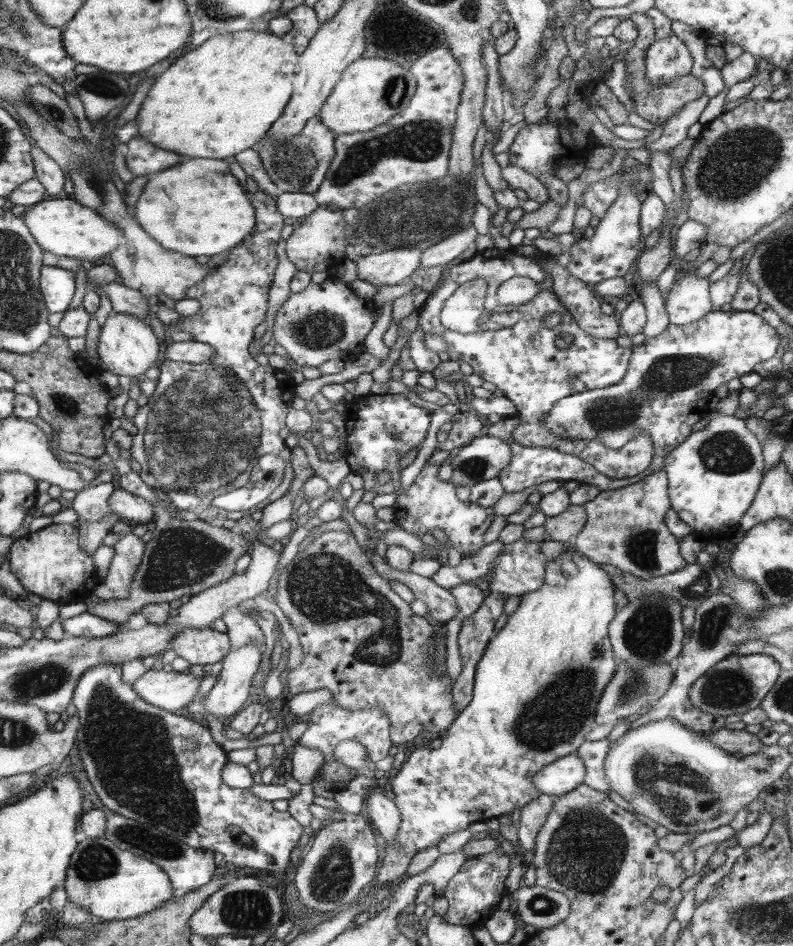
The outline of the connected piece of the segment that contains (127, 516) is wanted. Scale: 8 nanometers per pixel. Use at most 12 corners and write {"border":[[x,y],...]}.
{"border":[[123,488],[108,505],[125,526],[147,532],[154,506]]}

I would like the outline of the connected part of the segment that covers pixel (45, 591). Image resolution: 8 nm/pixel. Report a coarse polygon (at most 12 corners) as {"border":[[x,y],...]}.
{"border":[[76,524],[18,538],[12,572],[29,593],[85,602],[98,585]]}

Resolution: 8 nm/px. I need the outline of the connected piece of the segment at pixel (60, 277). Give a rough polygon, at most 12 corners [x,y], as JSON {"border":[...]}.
{"border":[[43,266],[38,285],[52,312],[65,312],[76,292],[75,274]]}

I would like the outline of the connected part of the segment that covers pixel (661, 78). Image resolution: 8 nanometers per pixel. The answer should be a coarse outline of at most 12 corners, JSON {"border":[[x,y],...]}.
{"border":[[676,34],[654,39],[644,71],[653,86],[690,74],[692,56]]}

